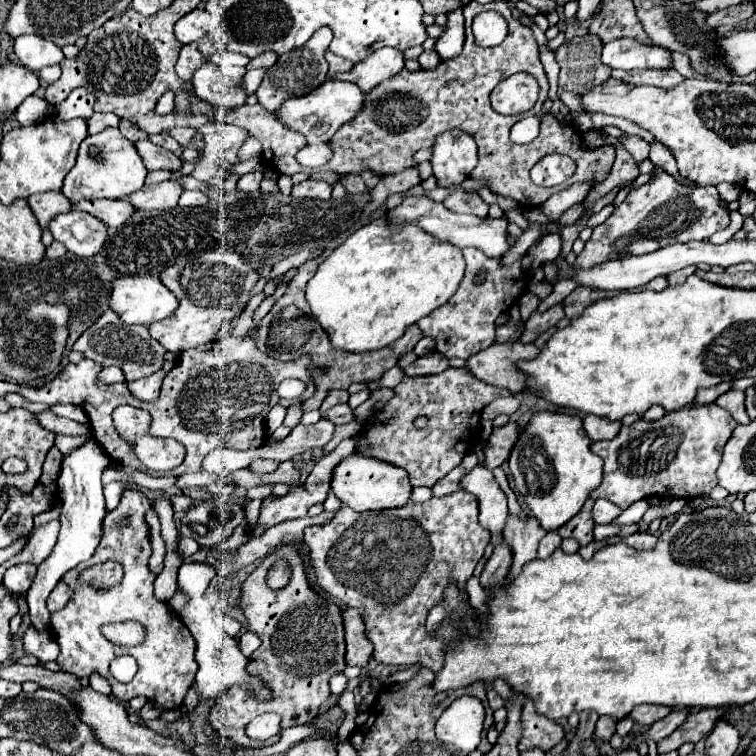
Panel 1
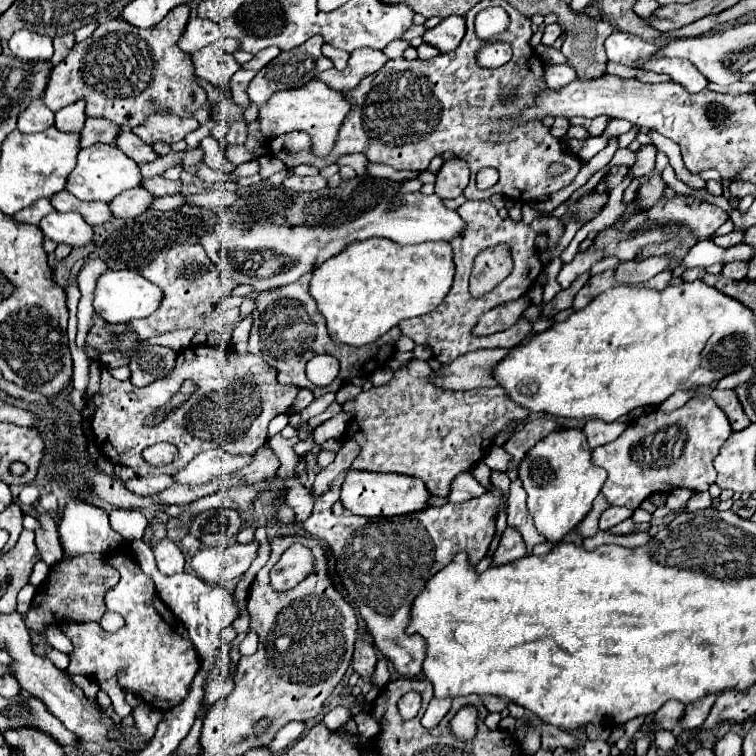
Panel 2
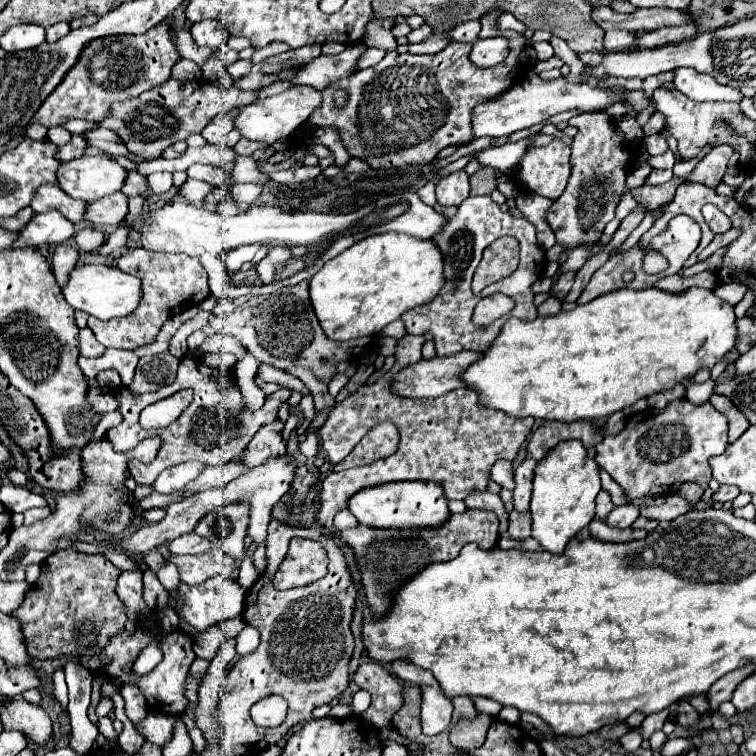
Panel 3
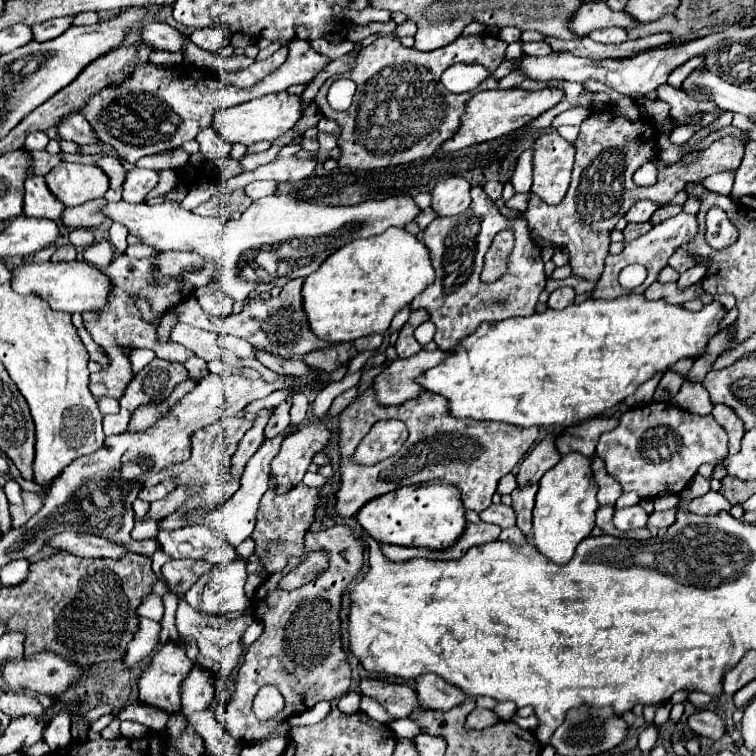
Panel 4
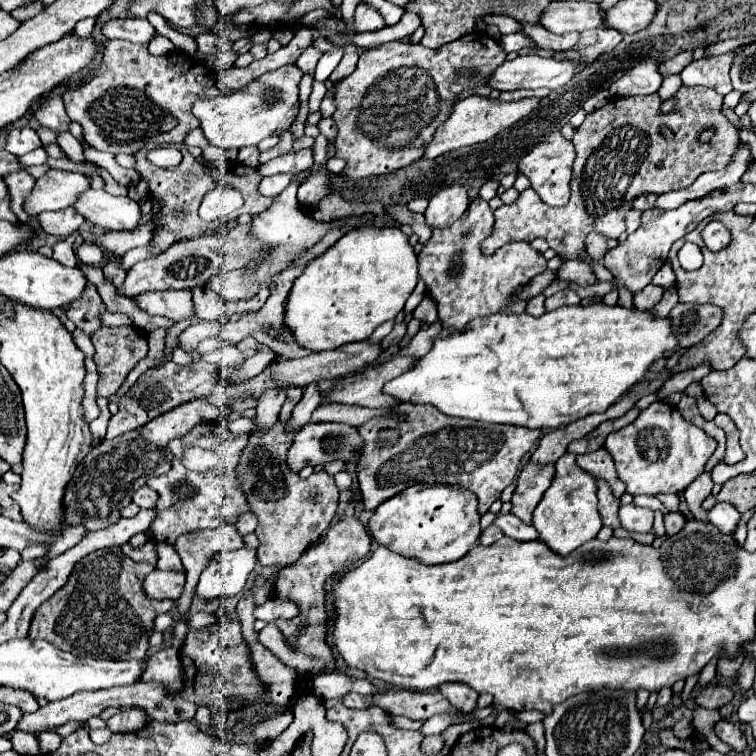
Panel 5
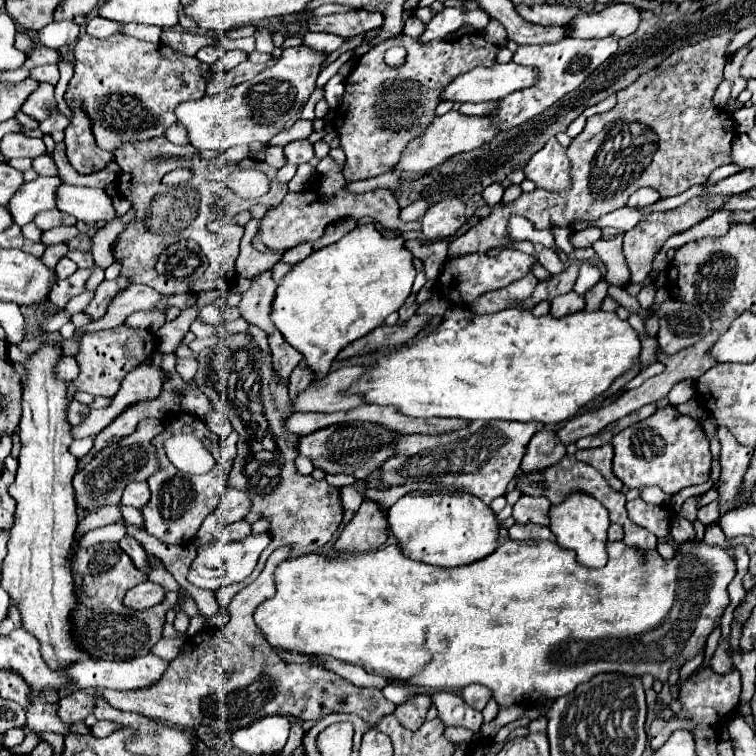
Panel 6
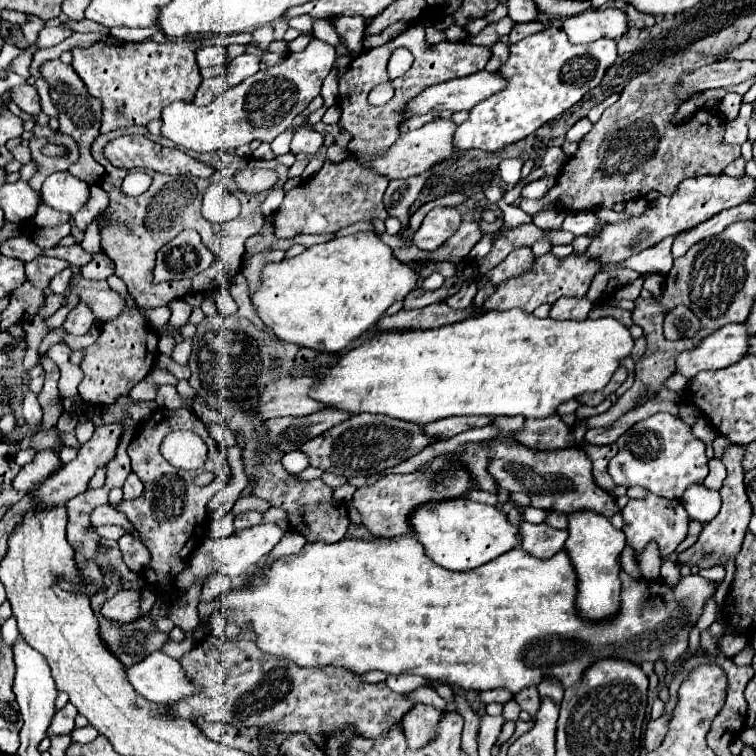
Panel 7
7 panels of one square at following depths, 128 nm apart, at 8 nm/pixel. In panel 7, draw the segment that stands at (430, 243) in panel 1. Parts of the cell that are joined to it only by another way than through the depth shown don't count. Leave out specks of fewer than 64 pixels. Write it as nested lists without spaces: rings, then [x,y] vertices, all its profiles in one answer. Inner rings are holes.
[[[358,232],[344,238],[334,238],[324,244],[306,248],[300,256],[268,264],[264,270],[262,286],[252,296],[252,304],[262,322],[284,342],[298,344],[302,348],[314,348],[320,352],[336,354],[346,348],[354,338],[372,328],[382,314],[398,300],[404,300],[410,290],[416,288],[416,274],[410,266],[394,258],[390,246],[386,246],[376,232]]]

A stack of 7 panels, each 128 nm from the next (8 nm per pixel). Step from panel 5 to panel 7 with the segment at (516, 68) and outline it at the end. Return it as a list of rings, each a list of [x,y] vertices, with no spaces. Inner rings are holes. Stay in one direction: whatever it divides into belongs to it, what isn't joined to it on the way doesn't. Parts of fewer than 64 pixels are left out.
[[[480,70],[456,80],[448,80],[444,84],[436,84],[426,88],[420,96],[416,96],[406,106],[406,116],[426,114],[430,110],[472,110],[478,102],[498,94],[506,88],[508,80],[500,76],[500,72]]]

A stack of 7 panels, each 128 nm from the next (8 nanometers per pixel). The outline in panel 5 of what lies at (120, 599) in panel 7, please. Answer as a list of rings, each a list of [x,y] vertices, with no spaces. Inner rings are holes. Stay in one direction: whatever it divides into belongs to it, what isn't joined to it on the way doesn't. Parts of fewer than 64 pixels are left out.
[[[154,570],[146,576],[144,588],[150,598],[178,600],[186,584],[186,572],[182,570]]]

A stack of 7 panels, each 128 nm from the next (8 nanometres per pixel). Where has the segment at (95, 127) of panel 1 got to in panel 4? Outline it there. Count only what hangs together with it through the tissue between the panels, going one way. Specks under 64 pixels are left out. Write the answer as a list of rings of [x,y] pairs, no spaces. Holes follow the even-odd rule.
[[[38,150],[38,152],[30,152],[32,156],[32,166],[34,166],[34,172],[40,174],[40,176],[46,176],[50,172],[50,168],[62,164],[62,154],[50,154],[46,150]]]

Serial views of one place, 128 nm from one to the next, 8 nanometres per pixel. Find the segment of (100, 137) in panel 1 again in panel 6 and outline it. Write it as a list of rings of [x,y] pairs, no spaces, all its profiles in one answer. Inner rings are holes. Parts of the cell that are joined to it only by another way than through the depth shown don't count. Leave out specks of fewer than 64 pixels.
[[[38,176],[32,182],[26,182],[20,192],[10,200],[10,214],[18,226],[24,226],[34,220],[42,210],[56,208],[56,192],[64,184],[60,176]]]

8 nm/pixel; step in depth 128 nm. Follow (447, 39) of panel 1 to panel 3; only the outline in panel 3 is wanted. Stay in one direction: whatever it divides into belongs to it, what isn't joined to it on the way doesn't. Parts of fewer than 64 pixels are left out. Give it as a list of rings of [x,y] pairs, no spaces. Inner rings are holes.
[[[460,22],[456,24],[452,30],[446,32],[446,36],[450,38],[450,42],[474,42],[478,38],[480,32],[480,22]],[[426,24],[426,26],[420,26],[420,28],[412,30],[412,34],[408,34],[408,42],[424,42],[424,40],[428,40],[432,34],[434,34],[434,30]]]

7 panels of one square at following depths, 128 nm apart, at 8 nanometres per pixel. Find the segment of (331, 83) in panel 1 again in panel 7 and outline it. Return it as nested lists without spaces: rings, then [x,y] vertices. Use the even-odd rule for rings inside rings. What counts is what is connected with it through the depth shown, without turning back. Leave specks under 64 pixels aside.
[[[314,38],[306,50],[286,54],[280,64],[260,70],[256,76],[240,82],[240,86],[226,90],[208,106],[174,102],[162,112],[162,136],[194,152],[228,152],[252,140],[272,142],[320,94],[322,82],[332,70],[334,56],[336,52],[330,44]]]

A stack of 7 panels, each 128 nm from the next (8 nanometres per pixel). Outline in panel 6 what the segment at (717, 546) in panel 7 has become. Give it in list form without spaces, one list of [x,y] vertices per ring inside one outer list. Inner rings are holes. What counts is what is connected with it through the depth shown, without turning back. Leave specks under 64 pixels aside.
[[[718,428],[718,438],[722,444],[722,454],[720,454],[720,462],[722,462],[722,474],[720,480],[724,482],[718,492],[720,492],[720,502],[722,502],[722,514],[734,508],[734,500],[738,496],[740,490],[740,482],[744,472],[748,470],[750,458],[752,458],[752,450],[736,444],[736,438],[730,434],[728,428]]]

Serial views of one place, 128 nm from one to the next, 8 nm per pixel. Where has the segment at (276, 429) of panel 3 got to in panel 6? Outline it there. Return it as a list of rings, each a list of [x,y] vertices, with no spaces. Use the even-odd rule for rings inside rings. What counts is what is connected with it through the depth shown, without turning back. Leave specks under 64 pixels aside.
[[[298,364],[290,376],[290,382],[288,382],[290,400],[294,400],[310,384],[310,380],[312,380],[312,372],[306,368],[306,364]]]

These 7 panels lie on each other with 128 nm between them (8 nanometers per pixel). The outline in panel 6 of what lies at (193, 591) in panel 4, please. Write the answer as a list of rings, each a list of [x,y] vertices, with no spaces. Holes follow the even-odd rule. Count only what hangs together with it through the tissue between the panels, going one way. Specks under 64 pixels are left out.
[[[266,532],[258,534],[258,536],[250,534],[240,542],[228,542],[228,544],[210,542],[210,544],[204,544],[204,546],[198,548],[198,556],[192,562],[192,568],[188,572],[188,580],[192,584],[196,584],[198,588],[206,588],[206,590],[214,590],[214,592],[228,586],[228,584],[238,584],[238,582],[242,582],[244,578],[248,578],[252,574],[252,570],[258,562],[258,556],[266,546],[268,546],[268,534]],[[204,572],[224,572],[224,574],[208,578],[208,576],[204,576]]]

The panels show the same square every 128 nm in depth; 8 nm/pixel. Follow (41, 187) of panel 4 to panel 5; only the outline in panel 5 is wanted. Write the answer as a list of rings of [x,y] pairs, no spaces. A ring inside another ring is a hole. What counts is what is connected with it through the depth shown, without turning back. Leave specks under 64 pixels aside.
[[[16,172],[12,176],[4,176],[8,188],[10,188],[10,196],[12,196],[12,210],[18,216],[20,222],[28,222],[28,214],[24,210],[24,202],[28,198],[28,192],[34,190],[36,178],[32,178],[28,172]]]

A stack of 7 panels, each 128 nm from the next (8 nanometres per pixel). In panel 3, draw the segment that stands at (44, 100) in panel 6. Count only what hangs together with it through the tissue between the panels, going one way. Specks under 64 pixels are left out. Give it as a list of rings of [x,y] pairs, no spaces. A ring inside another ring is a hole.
[[[96,128],[96,130],[90,130],[86,132],[84,136],[88,136],[88,142],[108,154],[114,154],[114,156],[130,156],[132,152],[128,150],[128,146],[120,140],[120,136],[112,134],[110,130],[106,128]]]

